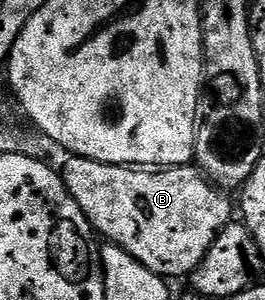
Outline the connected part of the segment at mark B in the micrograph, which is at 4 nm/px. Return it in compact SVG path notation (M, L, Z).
M71 155L69 159L61 165L63 168L60 168L60 175L70 196L90 220L95 233L99 237L106 236L102 238L111 244L118 244L157 276L189 277L208 254L220 230L231 223L230 200L226 197L229 195L197 166L151 170L146 166L105 164L76 155Z

